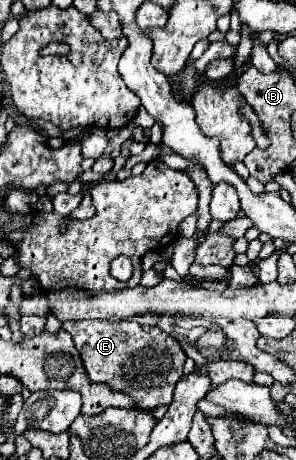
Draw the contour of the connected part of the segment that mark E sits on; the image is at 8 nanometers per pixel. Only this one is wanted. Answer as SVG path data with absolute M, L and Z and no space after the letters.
M86 319L66 321L62 329L72 335L74 345L84 361L86 373L94 383L106 383L110 389L130 395L136 407L152 411L160 405L172 403L172 393L182 377L186 355L178 341L158 327L140 325L136 321L108 321Z

